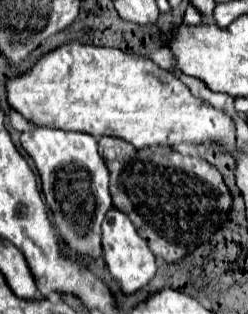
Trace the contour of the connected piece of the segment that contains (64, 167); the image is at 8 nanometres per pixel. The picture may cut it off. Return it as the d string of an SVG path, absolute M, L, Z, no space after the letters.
M34 126L30 132L20 134L20 144L38 168L42 192L54 216L52 222L58 228L58 234L64 238L66 250L80 254L100 254L100 224L106 212L112 208L112 198L108 192L108 168L98 154L94 136Z

